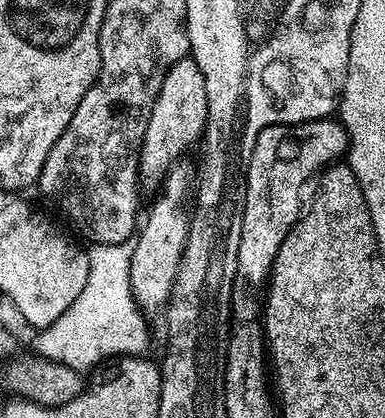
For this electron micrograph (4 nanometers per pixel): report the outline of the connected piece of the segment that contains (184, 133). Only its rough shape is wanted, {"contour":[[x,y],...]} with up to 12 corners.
{"contour":[[171,65],[147,121],[139,183],[156,192],[205,133],[207,85]]}

